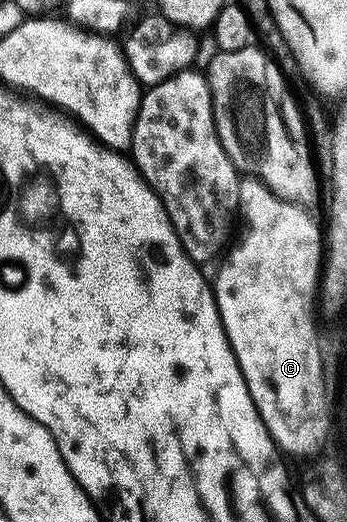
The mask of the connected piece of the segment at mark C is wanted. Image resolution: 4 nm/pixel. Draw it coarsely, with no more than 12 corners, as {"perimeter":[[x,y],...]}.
{"perimeter":[[265,187],[212,288],[250,398],[292,455],[326,434],[324,233]]}

